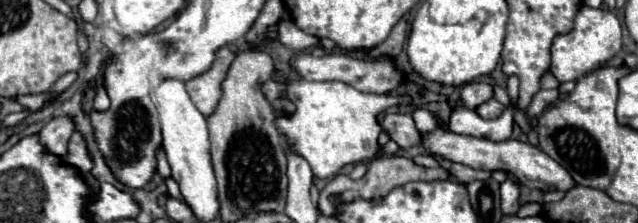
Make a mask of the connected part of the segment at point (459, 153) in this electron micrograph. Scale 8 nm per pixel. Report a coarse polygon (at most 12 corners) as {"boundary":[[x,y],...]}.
{"boundary":[[436,127],[422,147],[472,169],[506,171],[542,191],[570,173],[522,141],[488,141]]}

